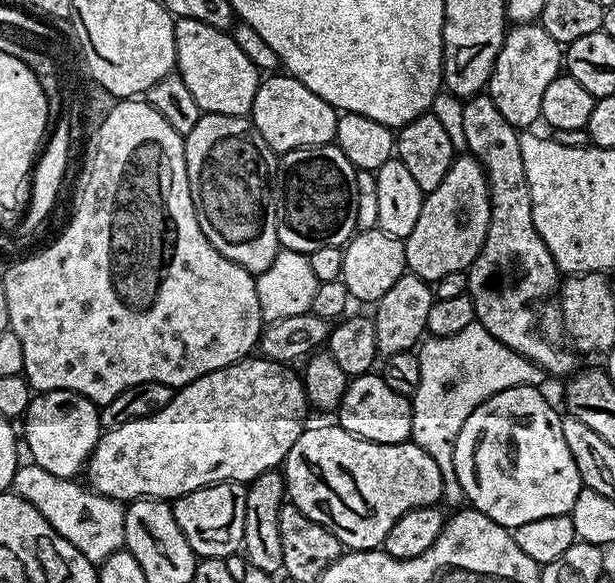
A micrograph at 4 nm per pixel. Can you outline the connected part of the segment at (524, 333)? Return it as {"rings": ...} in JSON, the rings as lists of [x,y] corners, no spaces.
{"rings":[[[487,93],[475,94],[462,105],[462,132],[464,133],[464,146],[467,153],[480,163],[484,174],[488,177],[488,203],[490,204],[490,224],[486,232],[486,240],[472,261],[466,273],[468,276],[468,295],[472,298],[476,321],[494,336],[506,348],[526,356],[534,364],[543,368],[545,375],[564,374],[568,376],[577,369],[577,355],[571,349],[559,346],[548,338],[543,338],[536,331],[536,310],[532,305],[543,300],[547,294],[555,295],[558,290],[558,271],[554,256],[550,256],[550,248],[538,236],[538,228],[534,228],[534,212],[530,204],[530,184],[526,184],[526,164],[522,164],[522,148],[520,147],[520,134],[517,127],[510,125],[506,116],[494,108],[494,100]]]}

